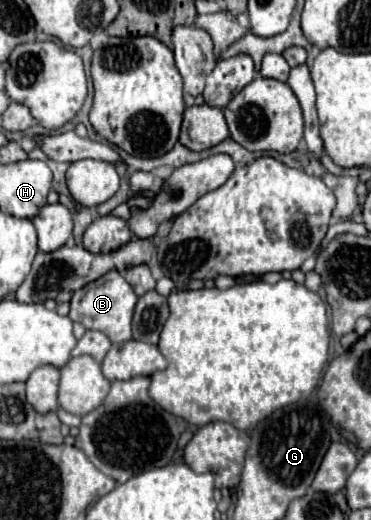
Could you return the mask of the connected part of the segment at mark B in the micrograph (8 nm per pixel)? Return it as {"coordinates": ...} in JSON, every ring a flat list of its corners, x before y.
{"coordinates":[[110,270,108,274,100,276,98,280,90,282,88,286,84,286,72,294,70,318,74,322,80,322,88,330,104,332,108,338,112,338,114,344,126,342,128,338,132,338,130,322,132,322,136,300,138,300,138,296,134,294,132,286,124,280,124,276,118,270]]}

